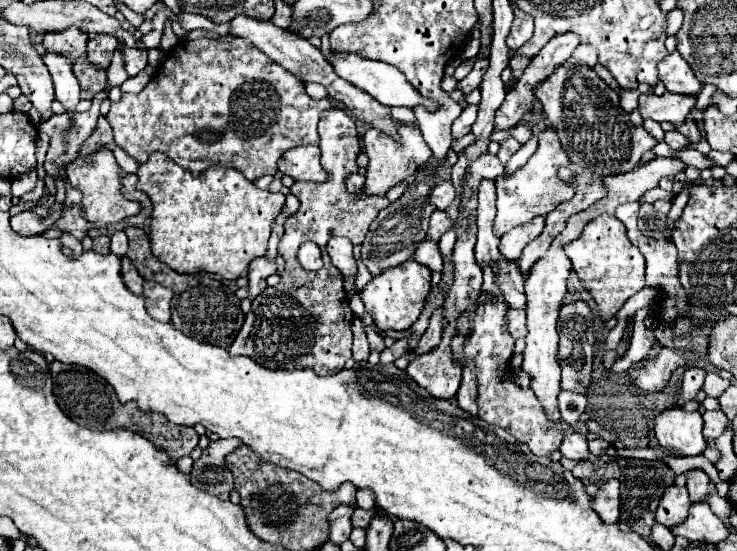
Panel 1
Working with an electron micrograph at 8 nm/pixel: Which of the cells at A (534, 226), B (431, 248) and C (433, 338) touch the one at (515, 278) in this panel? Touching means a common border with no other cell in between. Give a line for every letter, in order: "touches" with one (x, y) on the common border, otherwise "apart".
A: touches (507, 258)
B: apart
C: apart

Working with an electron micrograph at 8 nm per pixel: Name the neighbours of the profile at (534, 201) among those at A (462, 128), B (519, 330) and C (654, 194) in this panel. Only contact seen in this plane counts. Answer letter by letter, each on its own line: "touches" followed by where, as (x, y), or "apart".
A: apart
B: apart
C: apart

